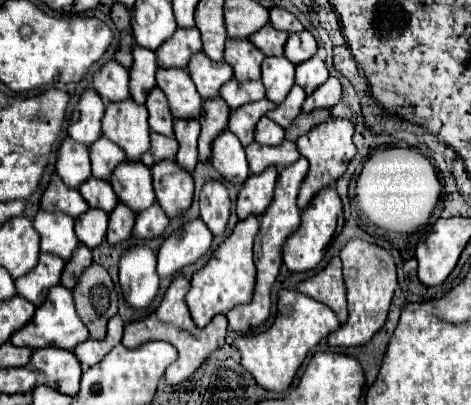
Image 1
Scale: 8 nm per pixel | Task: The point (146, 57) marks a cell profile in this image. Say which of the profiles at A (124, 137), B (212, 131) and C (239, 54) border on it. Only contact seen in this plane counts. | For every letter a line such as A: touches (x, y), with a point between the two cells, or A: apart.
A: touches (137, 103)
B: apart
C: apart

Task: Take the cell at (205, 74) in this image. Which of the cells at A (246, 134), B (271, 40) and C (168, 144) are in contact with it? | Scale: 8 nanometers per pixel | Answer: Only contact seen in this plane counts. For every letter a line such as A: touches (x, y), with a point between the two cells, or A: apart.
A: apart
B: apart
C: apart

